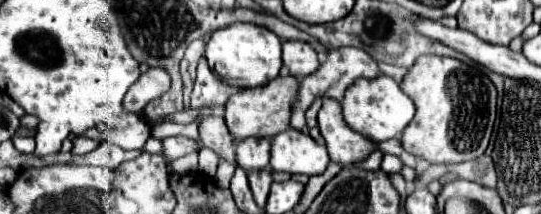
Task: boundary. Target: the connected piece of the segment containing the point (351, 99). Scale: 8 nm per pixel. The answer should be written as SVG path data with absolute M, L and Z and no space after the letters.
M379 75L375 79L357 79L347 91L341 101L345 123L367 137L373 143L381 143L393 137L401 137L403 129L411 123L415 115L413 101L401 91L401 87L387 75Z

